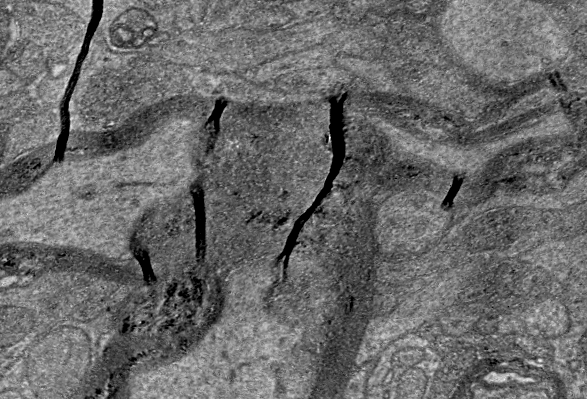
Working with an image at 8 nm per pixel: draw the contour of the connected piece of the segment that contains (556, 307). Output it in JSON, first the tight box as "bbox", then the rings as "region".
{"bbox":[519,295,570,338],"region":[[[550,295],[522,307],[519,317],[524,323],[525,333],[534,338],[557,337],[566,333],[570,327],[570,316],[562,299]]]}

